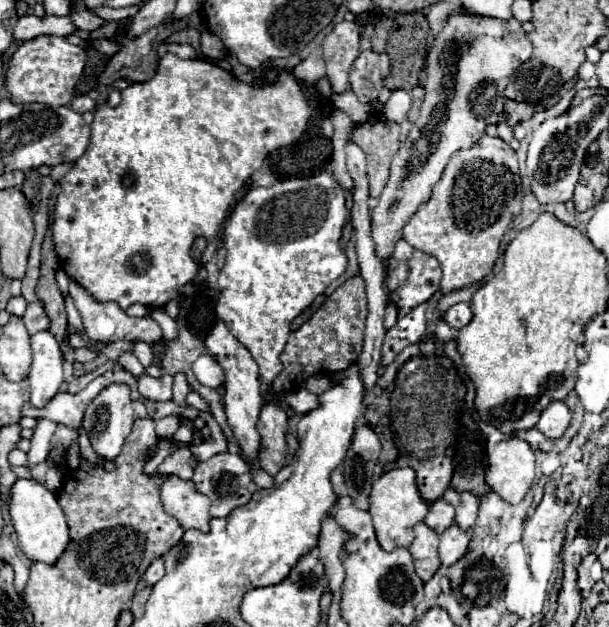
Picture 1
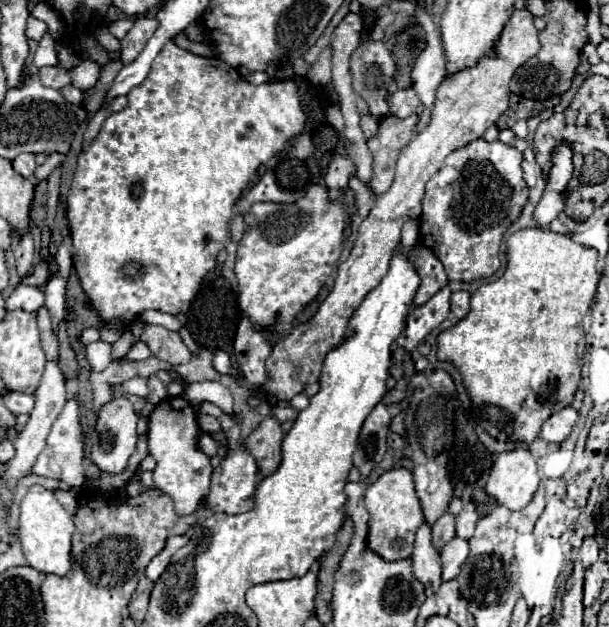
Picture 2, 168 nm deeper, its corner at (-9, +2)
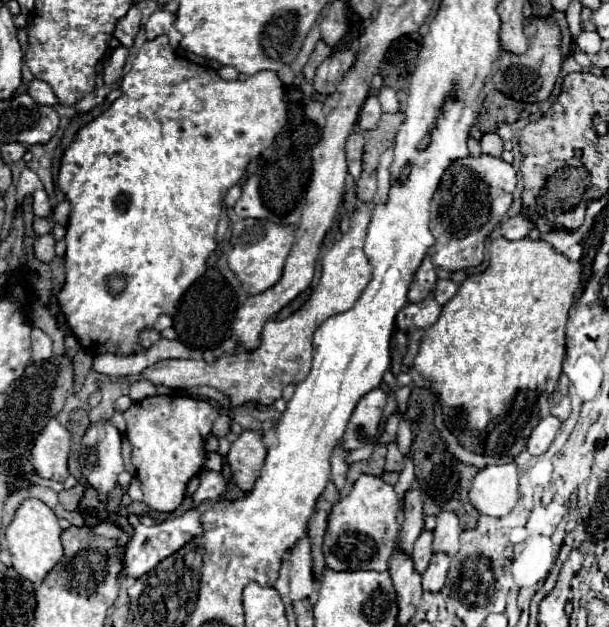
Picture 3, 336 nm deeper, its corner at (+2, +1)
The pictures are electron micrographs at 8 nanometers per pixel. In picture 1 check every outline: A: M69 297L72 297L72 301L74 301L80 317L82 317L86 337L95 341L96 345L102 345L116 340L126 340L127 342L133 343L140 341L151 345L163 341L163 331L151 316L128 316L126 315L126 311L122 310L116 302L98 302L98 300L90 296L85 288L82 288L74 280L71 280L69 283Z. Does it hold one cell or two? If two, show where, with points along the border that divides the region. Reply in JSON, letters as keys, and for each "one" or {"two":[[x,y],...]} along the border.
{"A":"one"}

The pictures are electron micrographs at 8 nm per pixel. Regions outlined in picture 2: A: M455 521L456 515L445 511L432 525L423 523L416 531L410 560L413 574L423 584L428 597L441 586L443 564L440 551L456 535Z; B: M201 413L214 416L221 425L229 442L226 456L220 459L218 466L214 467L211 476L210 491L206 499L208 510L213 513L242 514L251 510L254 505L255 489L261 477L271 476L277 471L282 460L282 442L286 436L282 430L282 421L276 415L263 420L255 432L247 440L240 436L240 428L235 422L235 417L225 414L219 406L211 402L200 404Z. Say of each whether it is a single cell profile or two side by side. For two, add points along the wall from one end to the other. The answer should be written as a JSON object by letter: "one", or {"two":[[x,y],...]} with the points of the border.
{"A":{"two":[[432,525],[432,543],[440,550]]},"B":{"two":[[243,441],[242,444],[256,461],[256,466],[261,476]]}}

